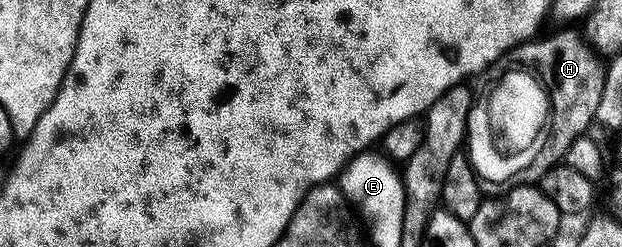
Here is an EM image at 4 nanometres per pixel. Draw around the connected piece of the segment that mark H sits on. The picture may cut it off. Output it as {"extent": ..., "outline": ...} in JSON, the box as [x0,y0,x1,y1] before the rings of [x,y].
{"extent":[511,31,606,181],"outline":[[[557,31],[546,39],[537,37],[530,42],[520,43],[511,52],[511,59],[517,62],[514,64],[529,68],[532,72],[540,72],[545,83],[548,83],[549,94],[553,97],[552,135],[544,147],[539,147],[531,167],[531,177],[536,177],[538,181],[554,165],[564,160],[567,145],[571,145],[571,141],[586,134],[590,130],[589,126],[594,126],[599,109],[599,97],[603,97],[606,64],[592,46],[580,34],[578,35],[573,31]]]}

